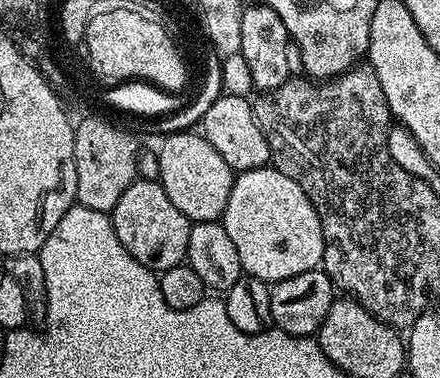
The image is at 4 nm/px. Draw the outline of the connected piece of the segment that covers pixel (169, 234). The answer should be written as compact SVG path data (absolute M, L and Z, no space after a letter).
M140 178L134 180L127 190L123 190L123 198L115 202L111 219L115 234L119 234L119 242L123 242L127 254L151 271L160 274L185 260L191 222L175 206L175 202L167 198L160 182Z

